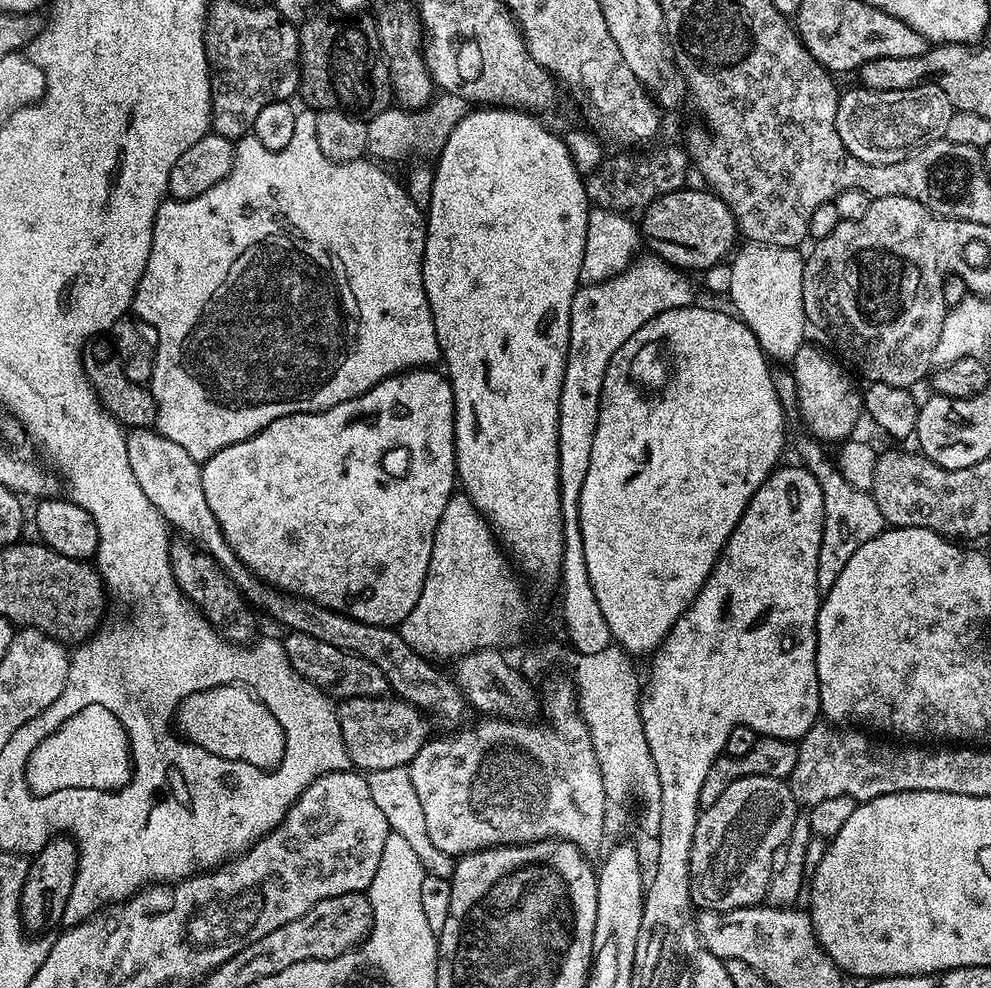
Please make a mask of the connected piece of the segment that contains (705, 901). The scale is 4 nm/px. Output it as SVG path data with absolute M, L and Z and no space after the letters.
M747 776L738 778L738 782L730 782L722 798L718 798L714 806L701 811L698 826L694 826L694 842L690 846L688 859L693 905L700 910L721 914L759 905L763 901L760 899L769 895L772 878L784 864L790 830L794 830L797 815L796 799L783 780L769 776Z

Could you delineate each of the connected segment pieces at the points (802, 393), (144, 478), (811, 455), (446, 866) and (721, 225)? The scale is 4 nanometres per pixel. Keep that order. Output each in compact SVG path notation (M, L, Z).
M805 346L800 348L798 354L790 361L800 416L804 419L805 426L813 432L811 435L820 442L848 440L864 414L861 389L859 387L856 389L855 382L848 377L849 369L835 355L832 356L827 356L820 348Z
M152 426L133 428L127 433L127 437L126 454L130 458L130 470L134 470L134 478L138 478L138 486L142 486L146 498L154 502L156 509L173 529L193 538L205 551L211 553L223 566L224 573L240 587L249 605L269 612L278 623L285 624L285 629L313 636L330 646L338 646L344 652L353 652L355 656L366 658L366 662L374 662L374 666L382 670L389 689L399 699L419 708L425 717L433 716L440 724L456 724L463 718L466 700L457 681L447 680L436 669L439 667L435 663L419 656L406 642L406 638L402 638L399 630L370 626L319 604L301 602L299 599L277 594L257 580L234 554L234 550L230 550L214 513L210 511L206 502L206 490L202 490L201 465L190 458L190 454L186 454L186 450L178 446L178 442L170 442L170 438L166 438Z
M808 440L798 441L796 448L804 459L801 460L803 467L807 468L810 474L814 474L822 490L822 506L826 515L822 530L822 546L818 554L818 590L823 594L830 590L830 586L834 586L834 582L838 582L838 574L842 574L842 569L846 567L846 562L850 562L850 558L854 558L854 553L860 547L866 546L870 538L885 531L886 522L882 518L882 510L878 510L874 502L871 491L848 485L846 478L837 468L837 461L831 455L828 457L820 449L823 447L819 443Z
M394 767L389 770L380 770L369 773L368 785L373 795L378 810L385 815L389 831L396 832L406 839L406 842L413 847L422 862L424 873L427 877L438 878L447 881L451 879L455 870L455 857L438 850L431 842L430 836L426 834L426 816L422 812L422 804L418 799L418 792L414 789L412 773L409 767Z
M685 186L676 192L659 196L642 213L642 236L646 244L648 240L652 247L649 249L660 259L681 270L707 270L714 267L725 259L724 255L728 251L733 251L738 240L736 219L730 206L726 206L726 202L722 202L722 198L715 192L700 188Z

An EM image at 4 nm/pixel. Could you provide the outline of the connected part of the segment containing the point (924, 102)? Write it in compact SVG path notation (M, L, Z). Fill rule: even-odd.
M919 84L910 90L870 90L863 86L855 86L840 94L840 114L838 127L848 152L867 164L893 164L899 160L907 160L909 156L932 144L935 140L943 140L946 134L946 122L950 122L954 111L951 102L942 94L937 84Z

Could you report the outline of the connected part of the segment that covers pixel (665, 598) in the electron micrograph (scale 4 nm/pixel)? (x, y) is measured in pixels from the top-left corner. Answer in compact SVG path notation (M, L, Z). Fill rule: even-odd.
M696 307L675 308L658 314L646 322L638 334L630 337L617 350L614 358L610 358L610 366L606 366L602 382L598 426L594 446L590 450L590 470L586 470L586 482L582 482L580 533L586 554L586 570L590 570L590 586L598 598L598 604L602 606L613 641L636 658L643 652L655 653L663 645L674 622L678 622L681 614L694 602L708 576L716 569L720 551L738 526L750 498L754 498L764 479L776 471L781 463L780 455L784 452L784 408L780 405L780 396L776 393L776 384L768 369L769 357L760 349L758 338L731 311Z

